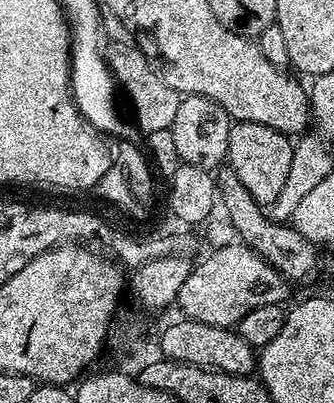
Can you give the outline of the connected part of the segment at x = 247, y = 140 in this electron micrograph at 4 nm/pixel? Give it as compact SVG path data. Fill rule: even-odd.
M234 122L227 137L227 165L239 177L239 181L255 197L255 201L268 205L279 197L283 185L287 185L287 172L291 169L294 140L281 131L258 123Z

